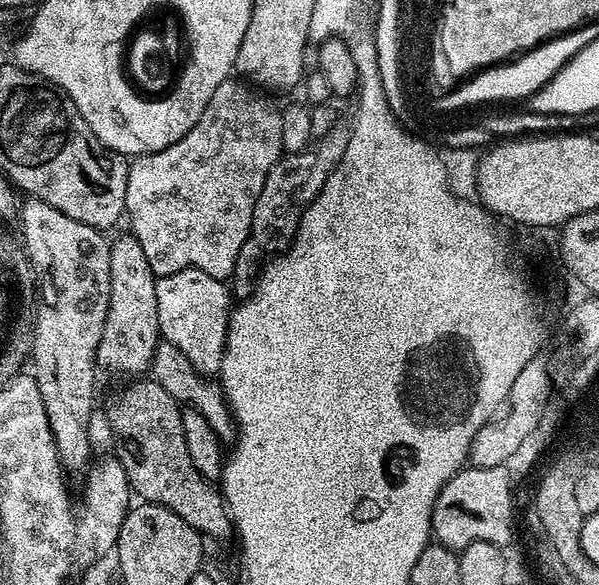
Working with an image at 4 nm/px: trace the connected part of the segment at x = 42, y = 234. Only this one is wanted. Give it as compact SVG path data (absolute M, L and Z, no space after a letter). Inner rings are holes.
M27 198L20 207L20 220L22 219L22 231L20 231L21 246L24 248L24 255L30 258L30 267L34 270L34 279L38 282L38 311L33 312L36 327L36 347L32 356L32 374L36 385L40 389L40 397L44 401L44 413L48 413L48 425L52 429L54 444L58 450L58 459L62 462L63 468L67 472L85 472L91 466L92 448L88 437L88 419L96 408L94 402L94 371L96 372L96 360L98 358L98 346L100 337L104 333L104 321L108 317L108 301L110 300L110 243L105 239L103 232L92 225L84 225L84 221L76 221L73 217L68 217L65 213L60 213L60 209L52 209L39 199Z

